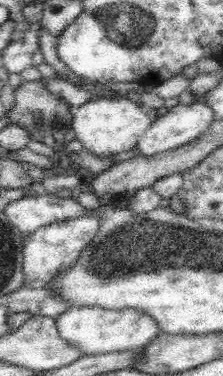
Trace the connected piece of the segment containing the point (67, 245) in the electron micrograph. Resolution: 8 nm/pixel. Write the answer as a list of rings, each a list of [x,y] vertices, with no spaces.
[[[86,213],[84,217],[74,217],[70,221],[54,222],[27,235],[23,249],[24,286],[46,287],[58,274],[65,272],[79,256],[85,245],[93,241],[99,230],[101,219]]]

